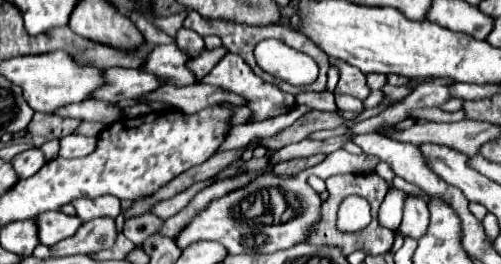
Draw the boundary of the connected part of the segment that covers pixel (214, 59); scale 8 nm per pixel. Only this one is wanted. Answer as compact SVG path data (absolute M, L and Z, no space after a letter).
M220 47L220 49L214 49L214 51L202 51L196 59L190 59L188 63L186 63L186 67L194 73L194 77L198 77L198 81L206 75L206 73L210 73L210 69L222 59L222 55L226 53L228 49L226 47Z

